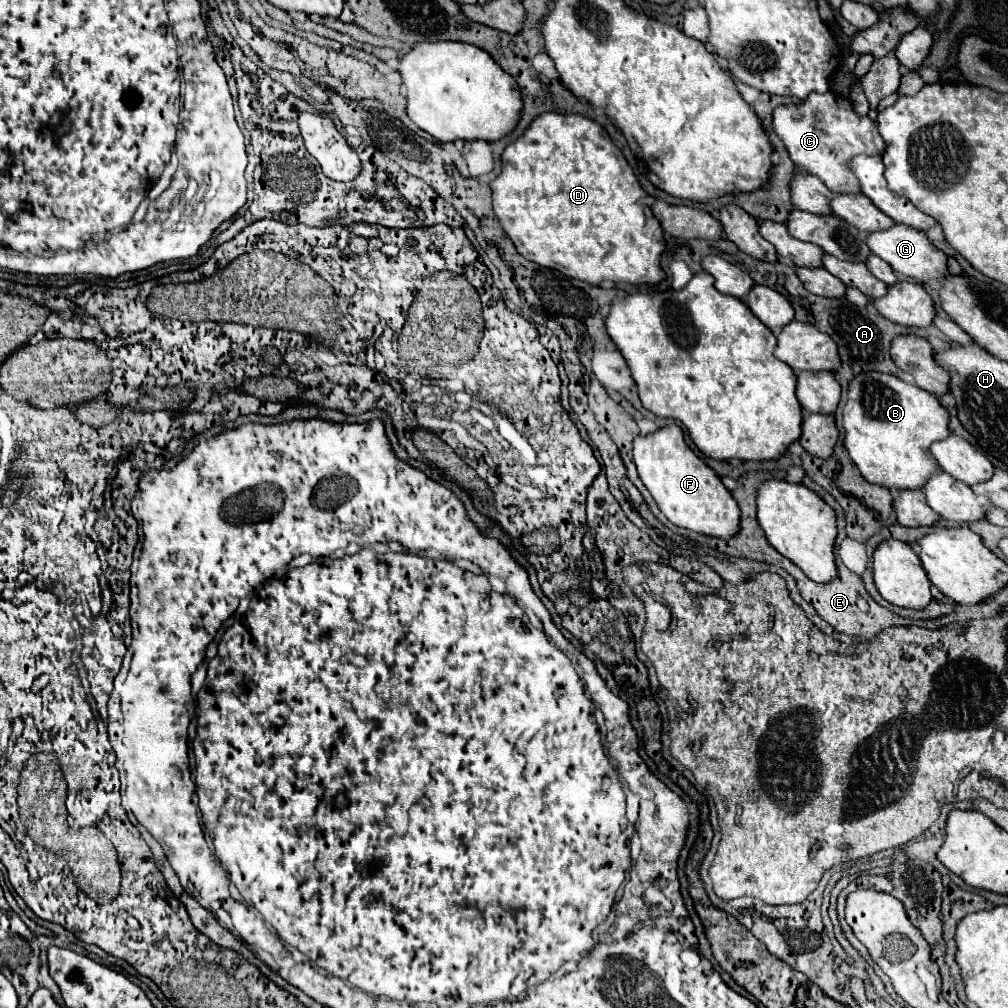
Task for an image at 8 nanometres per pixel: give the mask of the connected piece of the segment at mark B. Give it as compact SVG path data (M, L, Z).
M864 372L858 374L848 388L848 400L842 410L844 424L844 446L858 466L862 476L884 488L922 488L924 480L928 480L936 470L938 462L930 454L930 444L936 440L944 440L948 436L948 412L938 402L938 398L914 384L908 384L892 374L882 372Z

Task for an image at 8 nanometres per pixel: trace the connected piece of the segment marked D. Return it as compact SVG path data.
M544 112L534 118L526 132L502 152L502 172L490 182L490 188L502 230L526 260L588 284L600 284L602 280L658 284L664 278L660 268L660 254L664 250L662 228L644 204L646 192L620 148L592 118L558 112Z

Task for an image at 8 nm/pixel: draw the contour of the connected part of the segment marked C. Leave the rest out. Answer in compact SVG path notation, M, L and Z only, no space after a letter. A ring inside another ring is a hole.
M826 92L824 96L812 94L800 106L778 106L772 114L772 124L774 132L784 142L794 166L818 176L834 194L860 192L856 176L846 166L848 158L856 154L882 154L886 146L876 130L876 124L868 116L856 116L850 100L834 96L832 92ZM820 114L824 116L824 122Z

